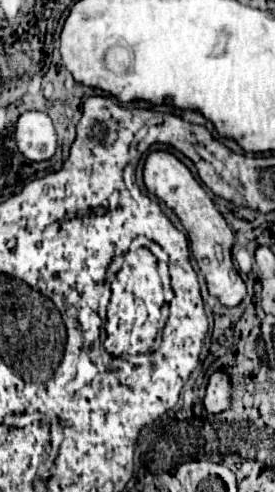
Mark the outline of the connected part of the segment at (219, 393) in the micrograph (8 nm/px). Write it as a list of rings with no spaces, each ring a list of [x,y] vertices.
[[[215,371],[209,377],[209,383],[205,389],[205,399],[203,399],[207,413],[219,415],[219,413],[227,411],[231,407],[231,397],[233,397],[231,393],[233,393],[233,381],[231,381],[229,373]]]

